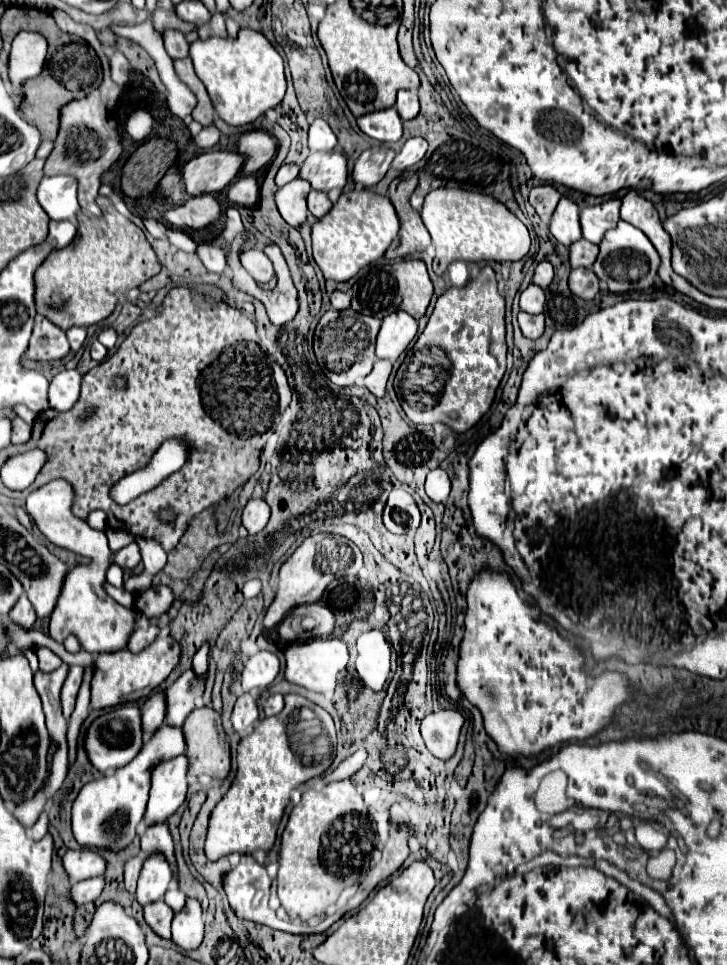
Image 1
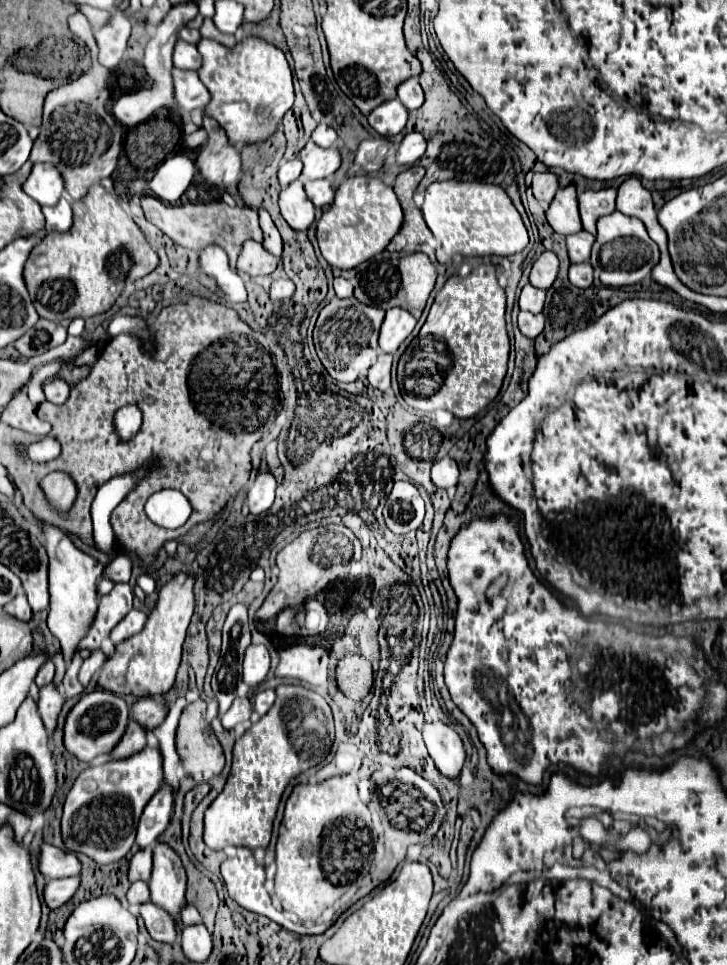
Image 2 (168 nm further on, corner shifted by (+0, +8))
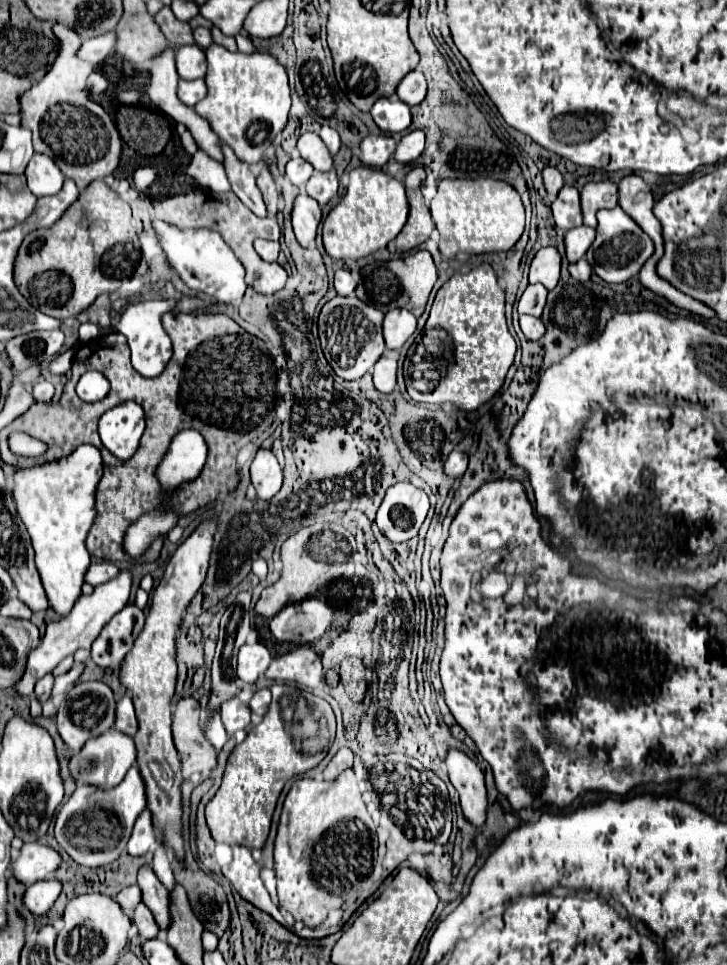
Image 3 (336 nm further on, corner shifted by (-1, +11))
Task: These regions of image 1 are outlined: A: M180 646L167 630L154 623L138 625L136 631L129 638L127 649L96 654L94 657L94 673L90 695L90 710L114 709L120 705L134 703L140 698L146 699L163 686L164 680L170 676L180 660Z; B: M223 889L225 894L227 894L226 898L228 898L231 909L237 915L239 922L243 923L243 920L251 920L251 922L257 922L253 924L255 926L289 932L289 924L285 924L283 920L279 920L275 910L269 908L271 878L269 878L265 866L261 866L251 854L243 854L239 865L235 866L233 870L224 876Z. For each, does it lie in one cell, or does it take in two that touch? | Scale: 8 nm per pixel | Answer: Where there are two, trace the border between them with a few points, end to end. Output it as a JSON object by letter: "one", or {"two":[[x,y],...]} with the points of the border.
{"A":{"two":[[161,629],[159,634],[142,650],[133,652],[127,649]]},"B":"one"}

